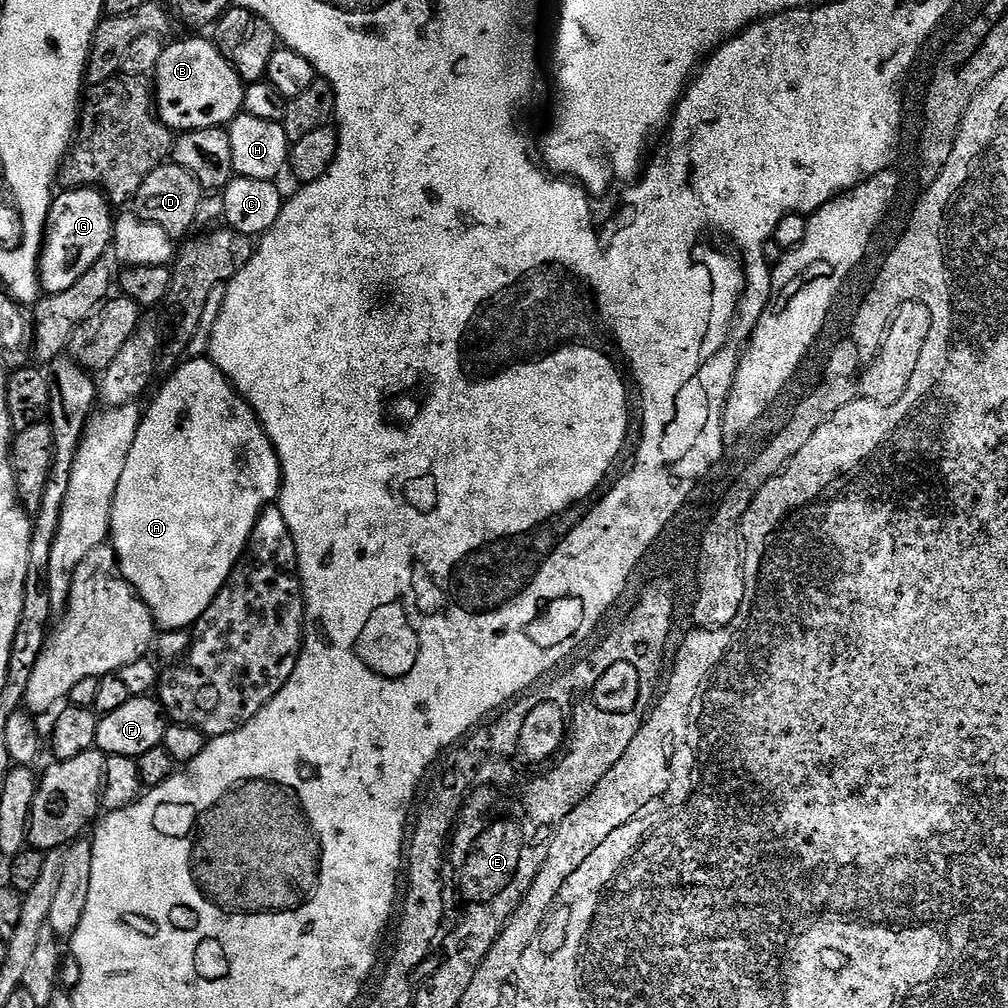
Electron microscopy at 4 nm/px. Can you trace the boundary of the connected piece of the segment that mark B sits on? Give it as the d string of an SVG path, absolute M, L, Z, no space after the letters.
M211 39L208 40L176 40L173 44L168 44L160 52L160 57L156 60L156 88L154 84L154 112L161 124L173 133L181 134L190 131L198 131L203 128L224 128L232 123L237 116L241 115L244 104L245 81L241 80L236 73L236 68L216 48Z

